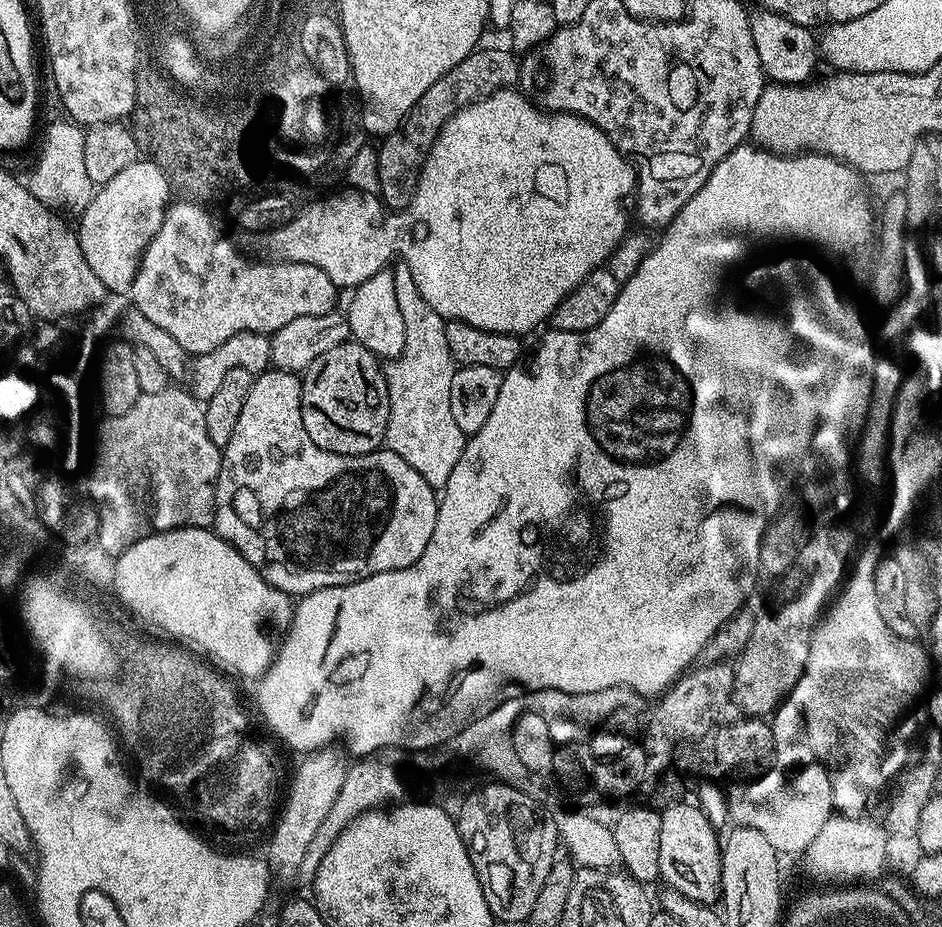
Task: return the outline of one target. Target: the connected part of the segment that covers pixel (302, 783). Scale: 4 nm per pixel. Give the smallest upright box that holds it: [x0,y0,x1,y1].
[266,746,348,881]

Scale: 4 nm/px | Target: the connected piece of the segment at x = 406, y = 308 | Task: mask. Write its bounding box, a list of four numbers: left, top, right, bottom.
[383,274,465,490]

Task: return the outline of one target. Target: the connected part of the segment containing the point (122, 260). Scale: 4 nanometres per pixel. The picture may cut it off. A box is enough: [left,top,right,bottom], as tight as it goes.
[76,158,172,295]

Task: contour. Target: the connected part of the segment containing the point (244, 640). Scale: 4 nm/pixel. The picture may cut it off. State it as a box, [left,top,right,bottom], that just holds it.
[112,528,293,678]

